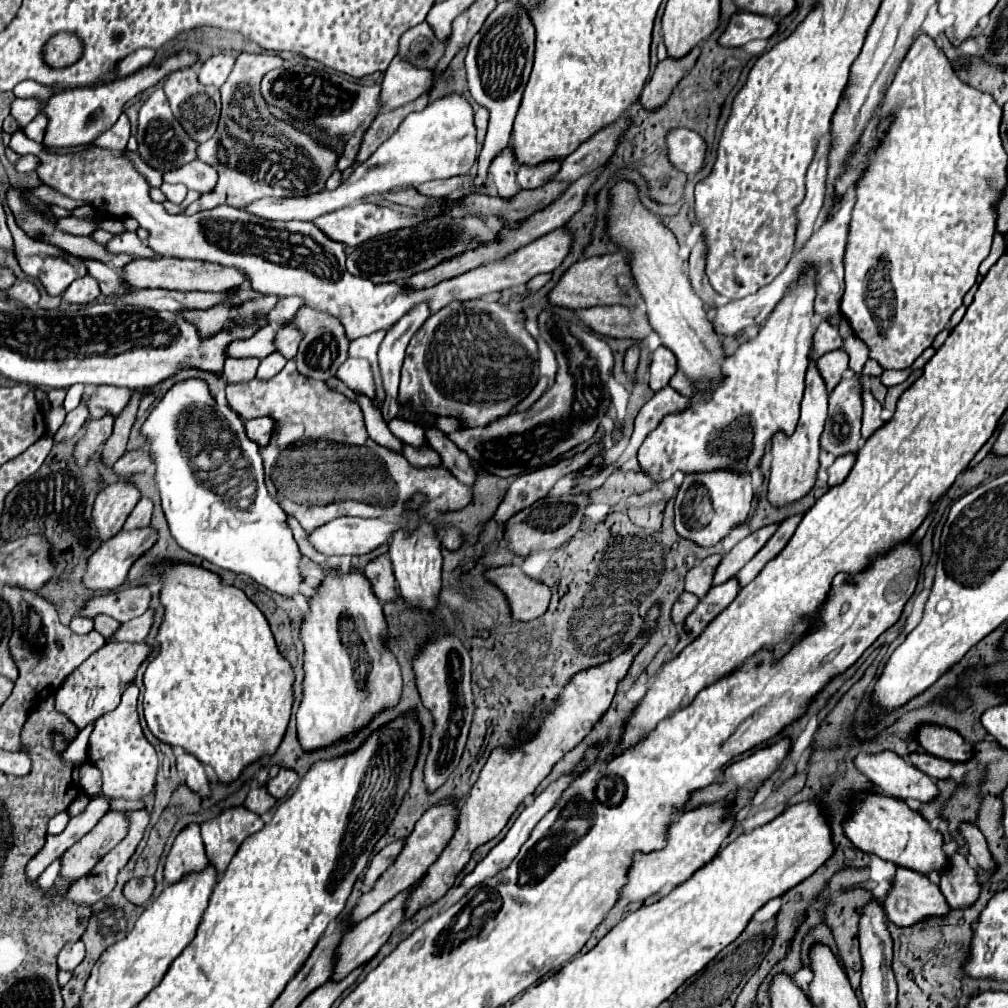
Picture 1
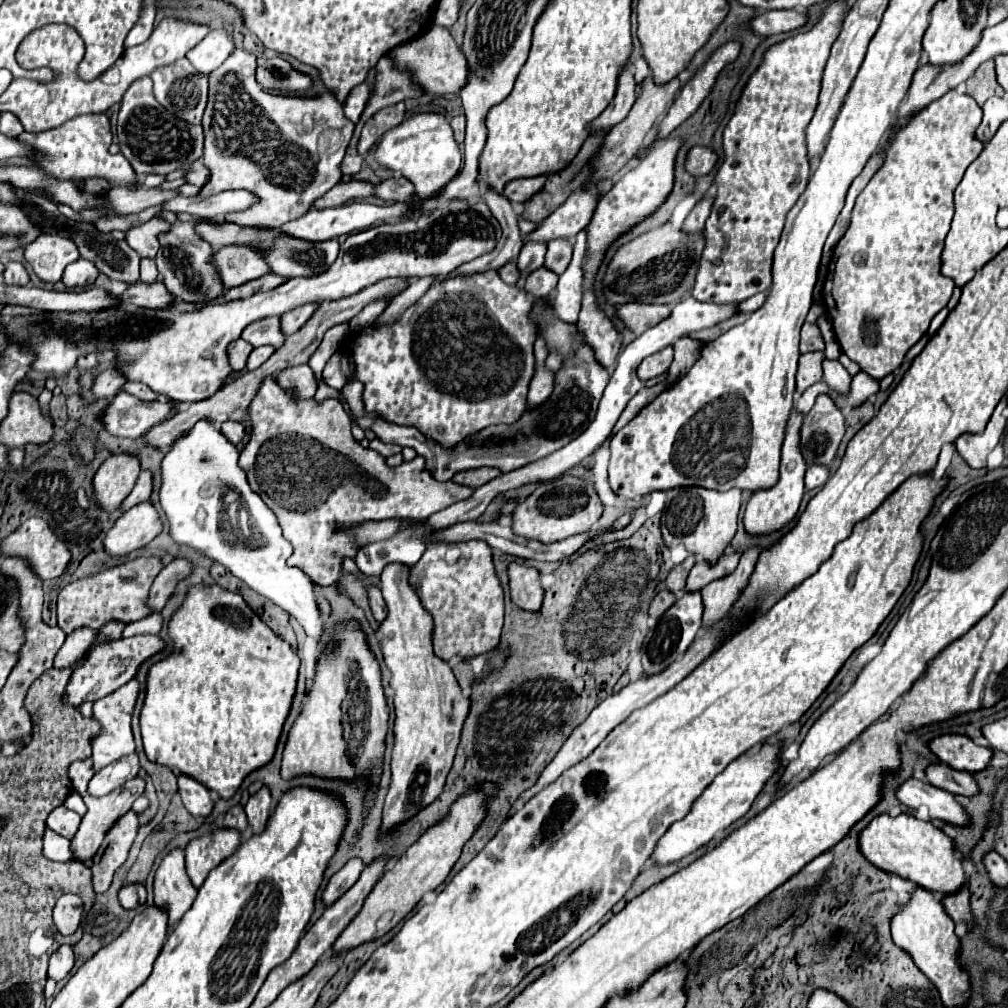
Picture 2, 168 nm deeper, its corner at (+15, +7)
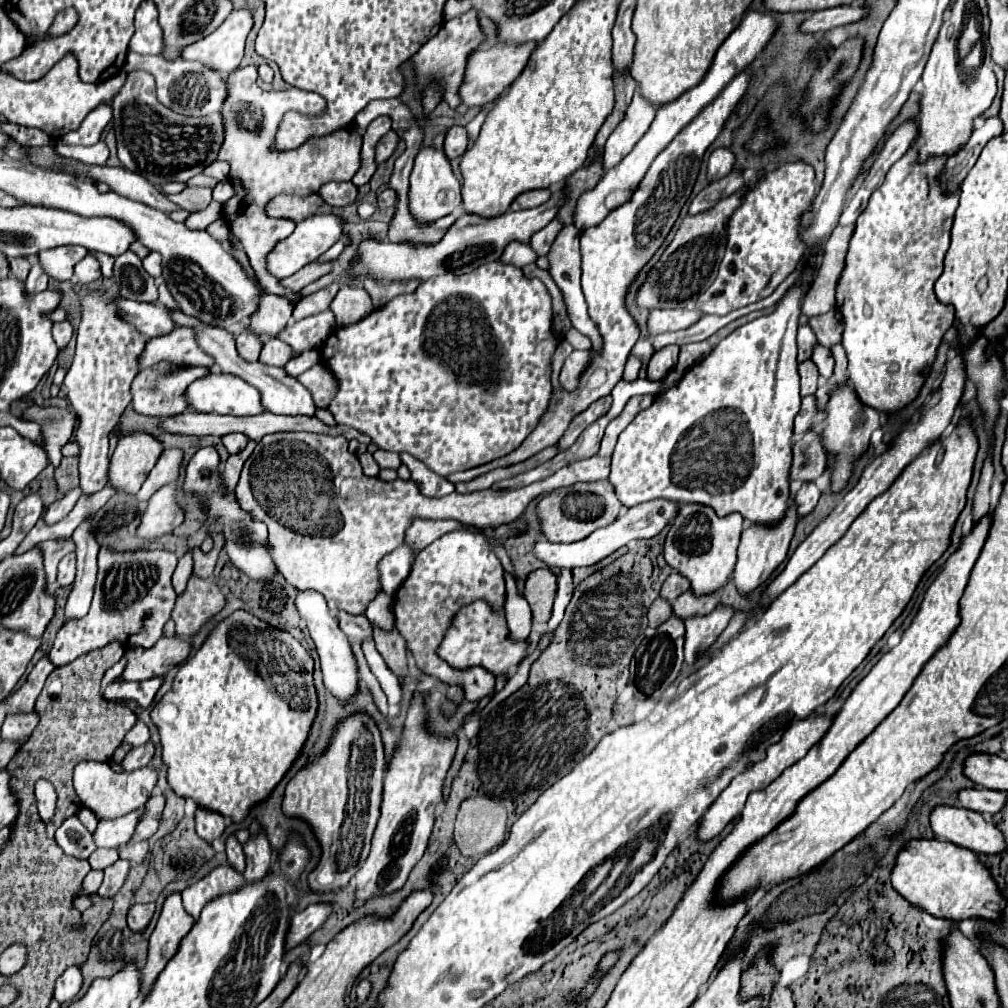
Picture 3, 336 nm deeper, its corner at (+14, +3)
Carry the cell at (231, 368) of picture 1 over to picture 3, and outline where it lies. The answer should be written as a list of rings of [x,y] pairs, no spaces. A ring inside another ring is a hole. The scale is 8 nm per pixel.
[[[240,333],[236,337],[236,347],[242,359],[246,361],[258,361],[260,349],[262,349],[262,339],[256,333]]]

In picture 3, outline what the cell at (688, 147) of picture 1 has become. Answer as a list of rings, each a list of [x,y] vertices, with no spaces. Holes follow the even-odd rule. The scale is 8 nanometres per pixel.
[[[716,149],[708,161],[708,177],[718,181],[726,177],[734,167],[734,153],[730,149]]]

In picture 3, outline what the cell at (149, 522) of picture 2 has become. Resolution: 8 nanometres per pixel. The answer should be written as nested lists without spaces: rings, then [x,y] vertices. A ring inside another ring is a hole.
[[[168,483],[150,497],[150,505],[138,527],[140,537],[160,537],[184,521],[184,507],[176,499],[176,485]]]

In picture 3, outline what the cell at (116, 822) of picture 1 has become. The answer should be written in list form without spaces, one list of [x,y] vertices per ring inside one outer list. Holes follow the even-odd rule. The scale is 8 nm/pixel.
[[[82,761],[74,769],[76,793],[78,793],[80,801],[96,813],[98,819],[118,817],[118,815],[124,815],[124,813],[144,807],[152,795],[152,789],[156,787],[156,781],[158,781],[158,771],[150,765],[134,769],[130,773],[120,773],[120,775],[110,771],[108,763],[98,763],[98,761]]]

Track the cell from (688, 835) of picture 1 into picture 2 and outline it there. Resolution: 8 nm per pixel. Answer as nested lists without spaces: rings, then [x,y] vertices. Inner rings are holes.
[[[765,743],[755,755],[741,755],[733,763],[729,763],[725,767],[725,771],[719,773],[715,777],[715,781],[701,793],[701,797],[695,799],[691,811],[683,819],[675,821],[663,833],[663,837],[653,847],[651,861],[655,865],[675,863],[675,861],[691,855],[699,847],[707,845],[715,837],[715,833],[727,829],[733,821],[743,817],[749,811],[755,797],[759,795],[759,791],[763,789],[763,785],[767,783],[767,779],[777,769],[777,757],[779,757],[779,743]]]

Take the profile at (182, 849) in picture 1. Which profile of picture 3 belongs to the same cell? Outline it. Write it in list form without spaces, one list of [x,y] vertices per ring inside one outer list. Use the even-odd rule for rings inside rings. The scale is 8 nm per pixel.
[[[172,895],[166,899],[164,909],[160,913],[158,925],[154,933],[150,935],[150,947],[148,947],[148,961],[142,969],[142,995],[148,995],[154,981],[162,973],[162,969],[168,965],[168,961],[174,957],[174,953],[180,949],[182,939],[190,933],[194,925],[194,919],[186,915],[182,907],[180,895]]]

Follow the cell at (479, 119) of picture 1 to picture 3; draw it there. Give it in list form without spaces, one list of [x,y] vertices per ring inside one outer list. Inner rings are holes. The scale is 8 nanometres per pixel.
[[[450,127],[450,131],[446,133],[446,141],[444,141],[444,151],[446,157],[452,161],[456,157],[460,157],[466,151],[468,145],[468,135],[464,127]]]

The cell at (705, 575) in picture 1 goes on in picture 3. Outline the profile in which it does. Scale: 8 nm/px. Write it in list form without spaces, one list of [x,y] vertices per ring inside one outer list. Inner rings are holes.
[[[672,571],[672,575],[664,581],[664,585],[662,585],[662,589],[660,589],[660,597],[672,603],[678,595],[682,595],[682,593],[686,593],[686,591],[688,591],[686,579],[682,579],[676,571]]]

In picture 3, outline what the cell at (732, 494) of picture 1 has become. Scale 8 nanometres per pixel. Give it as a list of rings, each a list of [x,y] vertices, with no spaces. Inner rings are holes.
[[[682,505],[678,519],[674,519],[674,523],[670,525],[664,543],[664,557],[672,569],[676,569],[682,577],[690,581],[690,591],[696,597],[716,593],[732,577],[742,535],[742,521],[744,519],[740,515],[728,515],[726,519],[722,519],[714,515],[710,507]]]

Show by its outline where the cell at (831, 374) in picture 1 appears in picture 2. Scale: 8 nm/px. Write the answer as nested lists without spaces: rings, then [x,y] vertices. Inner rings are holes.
[[[813,351],[805,353],[799,359],[799,369],[797,369],[797,391],[803,393],[807,387],[823,379],[823,351]]]

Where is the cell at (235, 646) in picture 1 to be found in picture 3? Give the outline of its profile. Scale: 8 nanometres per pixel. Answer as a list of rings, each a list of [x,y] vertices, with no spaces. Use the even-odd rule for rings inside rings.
[[[234,611],[228,619],[224,619],[214,631],[212,635],[206,639],[206,643],[200,647],[195,655],[190,657],[180,667],[172,691],[164,695],[164,699],[152,709],[152,721],[158,725],[160,729],[160,737],[162,737],[162,759],[168,767],[168,783],[172,785],[172,789],[176,791],[176,795],[180,797],[188,797],[192,799],[200,809],[206,811],[214,811],[220,813],[224,817],[230,817],[234,823],[244,821],[244,817],[250,813],[250,809],[262,801],[266,801],[270,797],[270,793],[274,791],[274,787],[282,781],[282,777],[286,775],[286,771],[292,767],[292,763],[300,757],[306,739],[310,735],[312,723],[316,719],[318,713],[318,695],[316,695],[316,687],[314,687],[314,661],[308,655],[308,651],[286,631],[280,631],[272,625],[266,625],[264,621],[260,621],[258,617],[254,617],[248,611]]]

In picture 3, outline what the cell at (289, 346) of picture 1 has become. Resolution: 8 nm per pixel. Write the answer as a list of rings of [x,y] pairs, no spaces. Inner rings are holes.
[[[332,283],[332,285],[316,291],[316,293],[306,295],[306,297],[302,299],[302,303],[298,303],[298,307],[294,309],[292,321],[300,321],[300,319],[304,319],[304,317],[310,317],[310,315],[316,315],[316,313],[328,309],[330,299],[334,299],[334,295],[338,293],[338,289],[340,289],[340,285],[338,285],[338,283]]]

